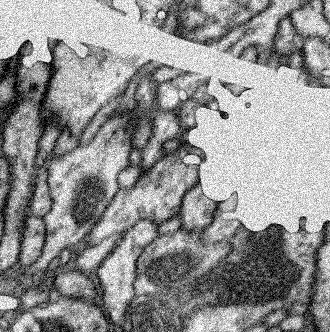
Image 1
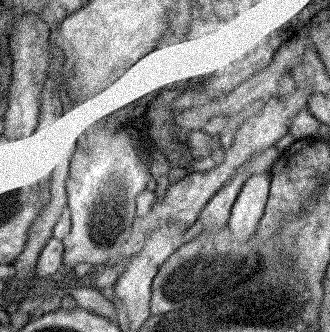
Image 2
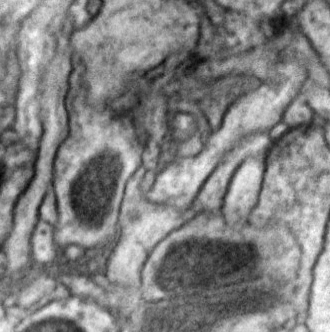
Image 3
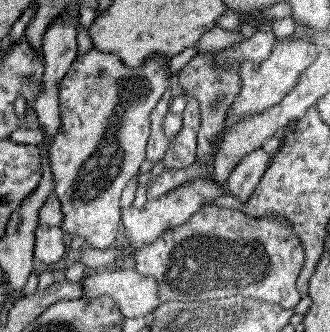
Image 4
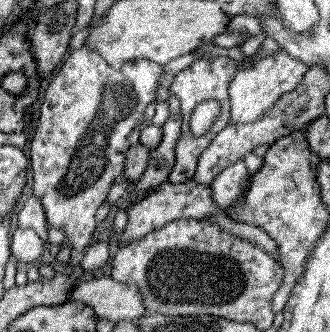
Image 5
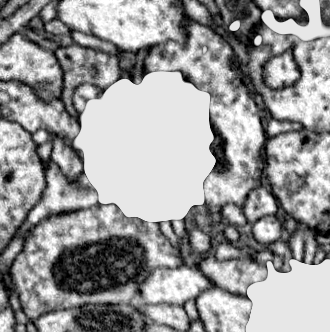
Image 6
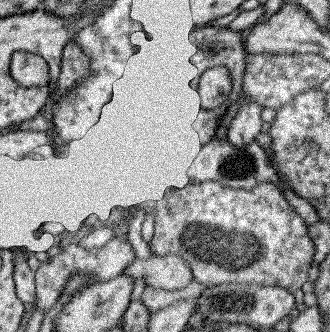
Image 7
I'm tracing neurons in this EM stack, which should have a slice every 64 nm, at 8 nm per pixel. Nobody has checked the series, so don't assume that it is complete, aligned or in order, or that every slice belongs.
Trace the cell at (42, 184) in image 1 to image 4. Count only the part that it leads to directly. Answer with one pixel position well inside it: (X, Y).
(51, 214)

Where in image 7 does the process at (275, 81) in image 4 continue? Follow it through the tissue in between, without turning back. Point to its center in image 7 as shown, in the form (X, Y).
(292, 31)

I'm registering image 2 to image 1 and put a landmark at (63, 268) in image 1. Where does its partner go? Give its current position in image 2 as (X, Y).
(77, 282)

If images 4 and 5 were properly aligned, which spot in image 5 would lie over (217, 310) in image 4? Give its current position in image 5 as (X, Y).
(189, 323)

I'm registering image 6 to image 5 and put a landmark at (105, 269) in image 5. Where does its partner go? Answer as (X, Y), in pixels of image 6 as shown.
(190, 256)

